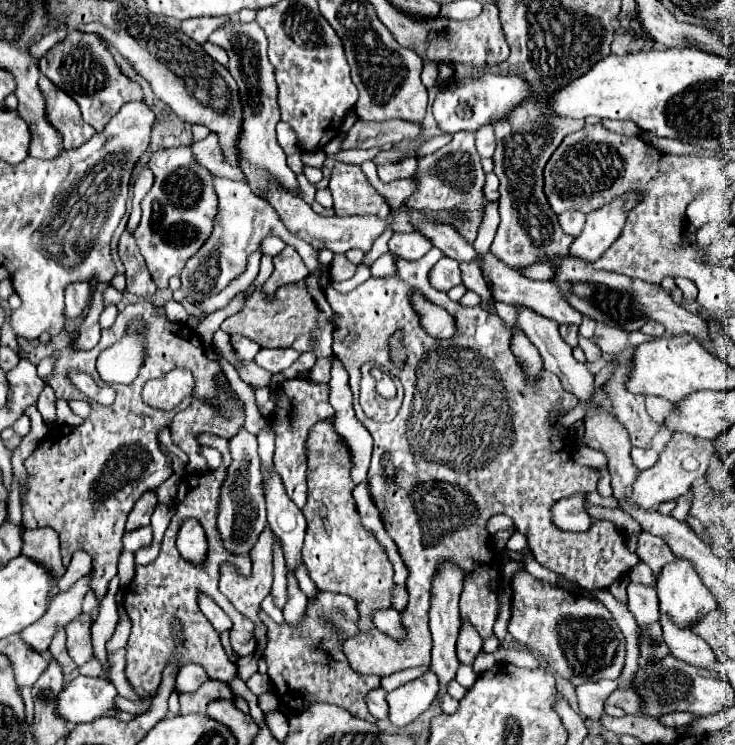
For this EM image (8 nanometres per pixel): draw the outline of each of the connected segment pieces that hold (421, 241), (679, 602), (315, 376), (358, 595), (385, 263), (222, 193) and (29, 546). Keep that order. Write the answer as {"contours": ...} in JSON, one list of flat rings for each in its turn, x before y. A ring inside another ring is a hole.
{"contours":[[[395,232,389,240,389,252,399,258,419,260,431,250,429,240,419,232]],[[677,558,675,562,671,562,663,568,663,572,657,580,657,594,659,594,659,602,661,602,661,612,667,614,673,620,673,624,677,624,679,628,693,626,703,616,707,616,709,612,713,612,717,608,715,598,711,596,711,592,699,580,693,566,683,558]],[[319,358,315,362,315,366,311,368,311,372,309,372,309,378,313,382,325,382,327,384,331,380,331,374,329,374,329,358]],[[319,422,307,440,309,466,307,466,307,504,303,514,307,518,307,534,303,544,303,560,309,578,323,592,347,594,357,602,359,630,367,630,371,614,379,608,389,608,393,582,393,568,379,546,379,542,361,526,359,512,353,502,353,480,349,478,351,460,349,452,329,422],[329,546,329,548,327,548],[329,550,329,552,327,552]],[[383,254,373,262,373,276,393,276,395,274,395,258,391,254]],[[213,176,213,186,215,186,215,192,219,198,215,230,205,240,203,248,199,248,199,252,195,256,191,256,191,260,187,260,187,264,181,272,183,288,189,290,189,294,195,300,203,300,207,296,221,292,233,278,237,278,245,270,247,256,255,248,259,248,259,244,267,236,279,236,285,244,295,246,297,252,303,256,309,272,313,272,313,274,321,272,321,276,325,276,329,280,329,266,319,262,317,250,313,250,307,242,301,242,297,236,291,236,291,232,287,232,287,228,283,226,283,222,279,220,279,214,271,208,271,204,267,204,267,200,255,196,247,182,235,182,235,180]],[[51,528,43,530,25,530,23,534,23,556,41,564,51,576,49,600,59,594,57,580,65,574,65,566,61,564,61,548,57,534]]]}

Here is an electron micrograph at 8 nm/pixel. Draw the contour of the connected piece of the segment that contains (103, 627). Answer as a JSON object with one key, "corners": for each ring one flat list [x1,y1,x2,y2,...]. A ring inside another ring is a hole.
{"corners":[[116,575,108,585,108,591,101,602,99,616,91,628,92,645,94,655,102,665,101,676,110,681,106,643,112,637,118,621,118,614,115,605,115,594,119,591,120,581]]}

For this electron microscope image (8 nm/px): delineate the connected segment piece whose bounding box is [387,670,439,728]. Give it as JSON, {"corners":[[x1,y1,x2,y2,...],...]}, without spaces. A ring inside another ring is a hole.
{"corners":[[425,672,425,676,403,684,401,688,387,694,389,700,389,720,395,728,405,728,419,714,423,714,435,700,439,690,439,678,435,672]]}

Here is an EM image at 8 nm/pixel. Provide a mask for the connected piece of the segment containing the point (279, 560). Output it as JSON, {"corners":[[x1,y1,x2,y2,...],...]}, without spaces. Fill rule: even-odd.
{"corners":[[277,540,277,552,275,552,275,582,273,582,273,590,271,590,273,602,277,604,277,608,283,610,283,606,287,604,289,596,287,596,287,570,285,570,285,558,283,558,283,550,281,544]]}

